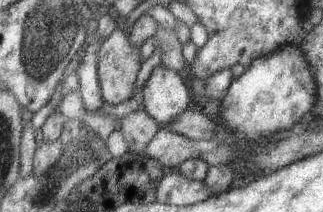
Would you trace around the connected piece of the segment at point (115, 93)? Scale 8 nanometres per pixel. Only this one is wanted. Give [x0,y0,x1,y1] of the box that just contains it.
[95,30,140,105]

